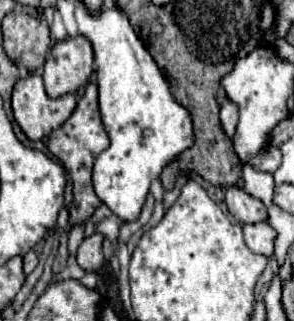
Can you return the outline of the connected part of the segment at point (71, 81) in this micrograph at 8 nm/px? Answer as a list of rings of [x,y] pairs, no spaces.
[[[67,38],[51,48],[51,58],[45,62],[43,84],[49,98],[73,94],[87,84],[93,74],[93,48],[83,38]]]

